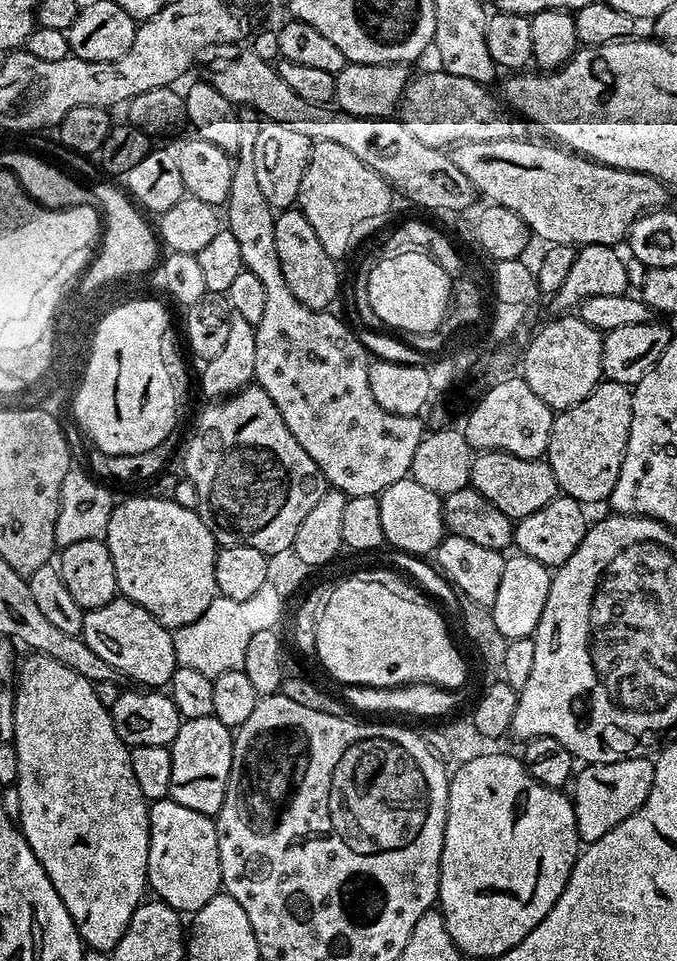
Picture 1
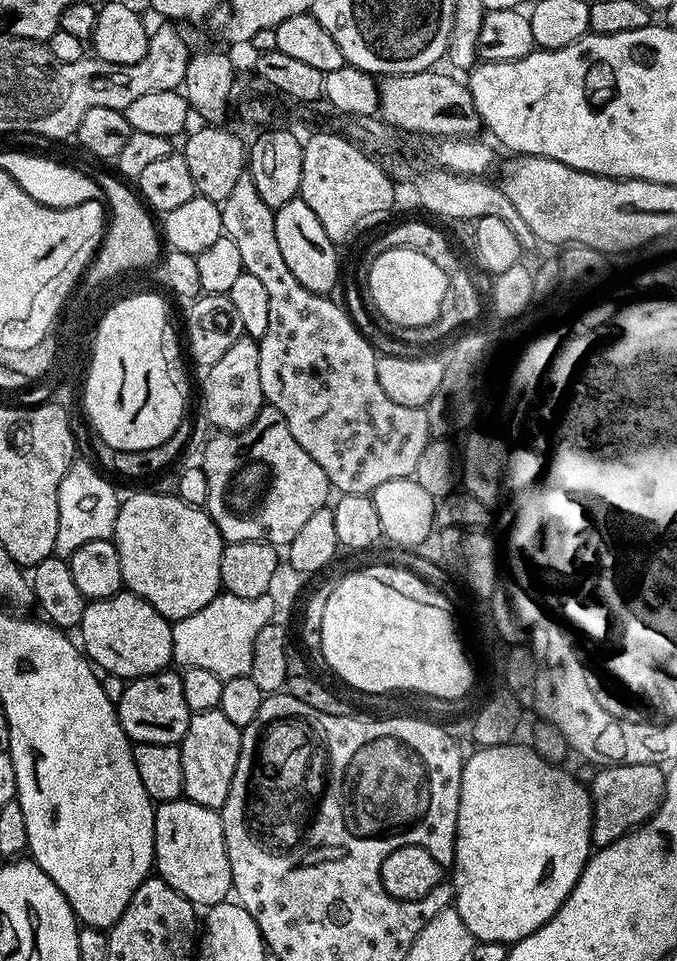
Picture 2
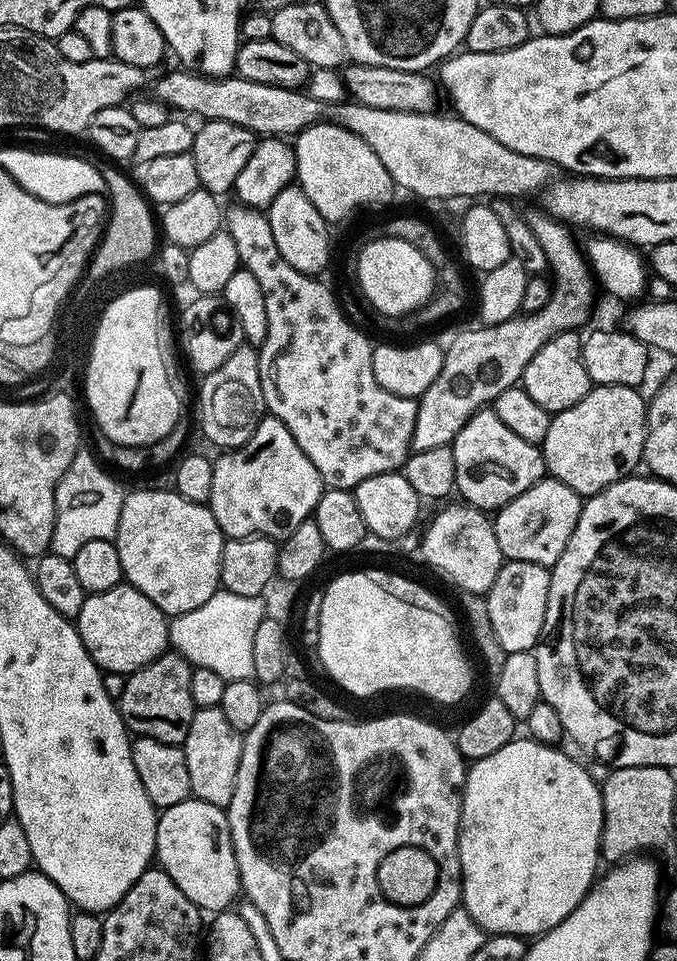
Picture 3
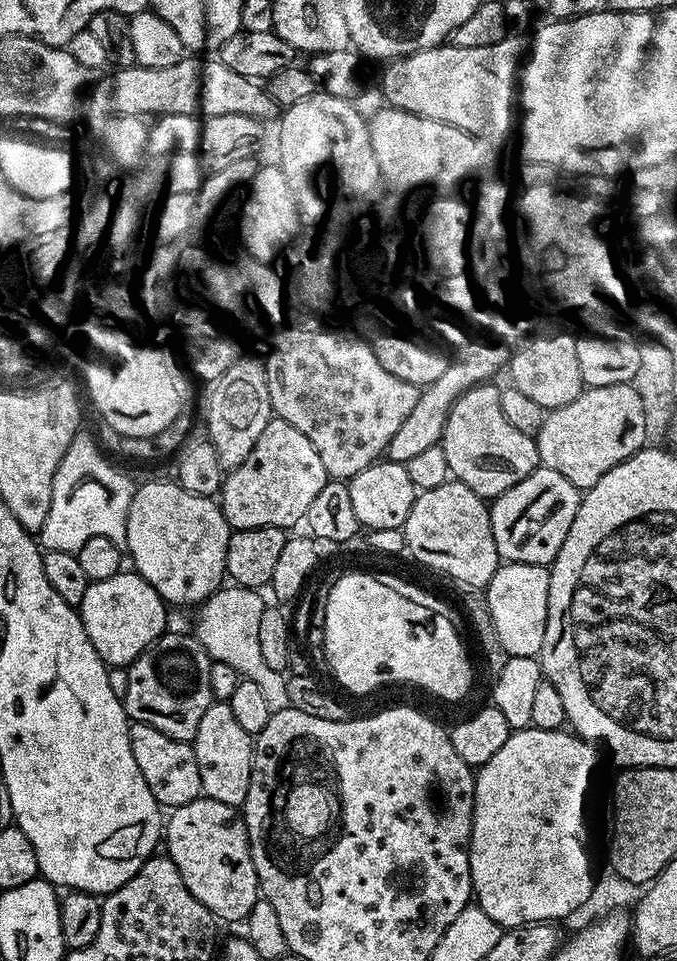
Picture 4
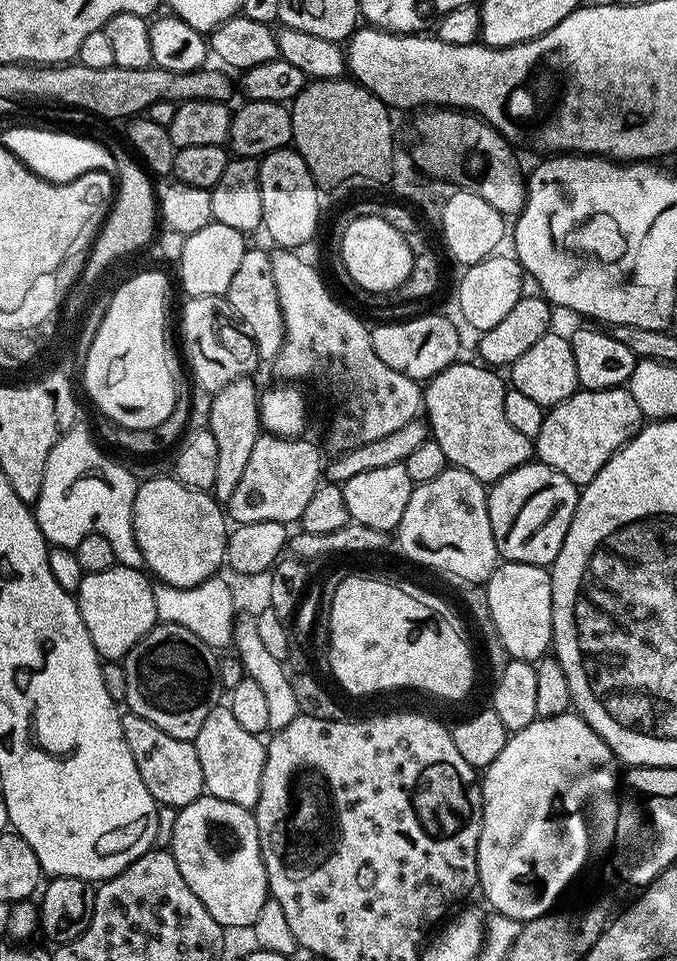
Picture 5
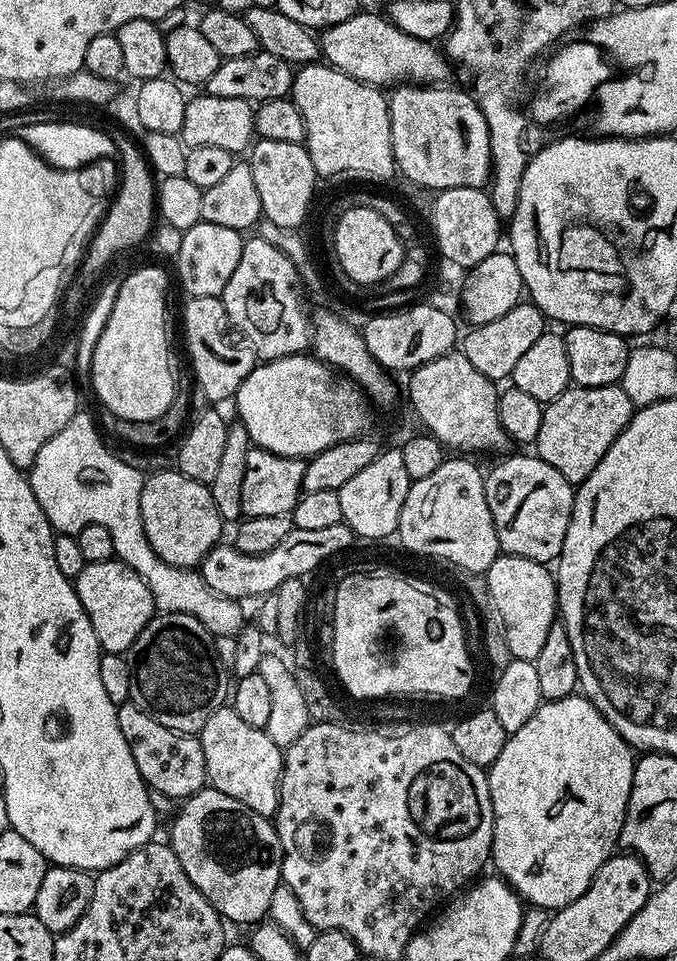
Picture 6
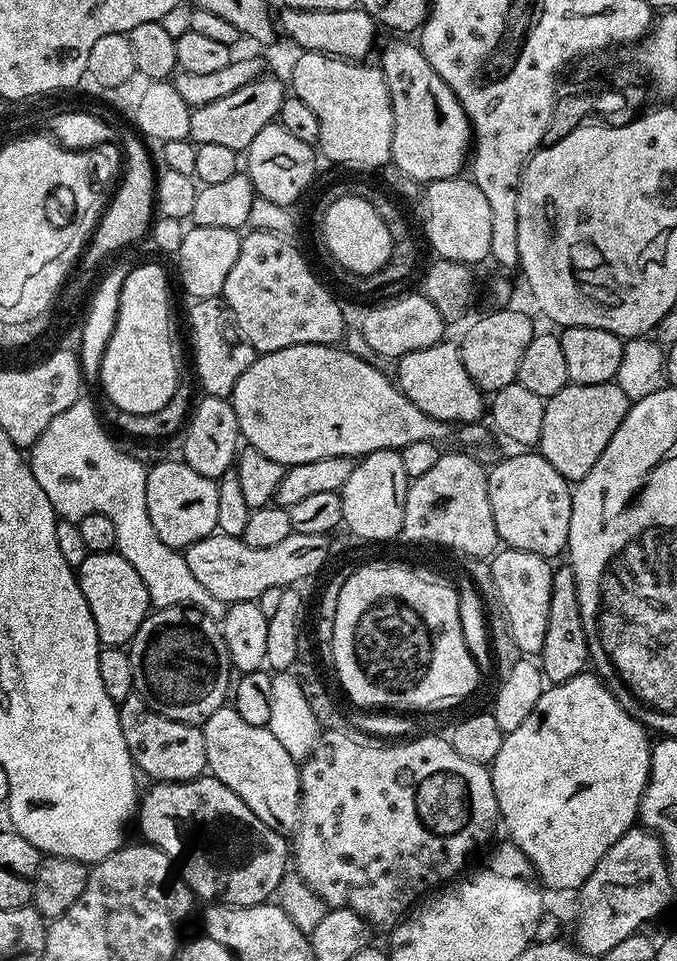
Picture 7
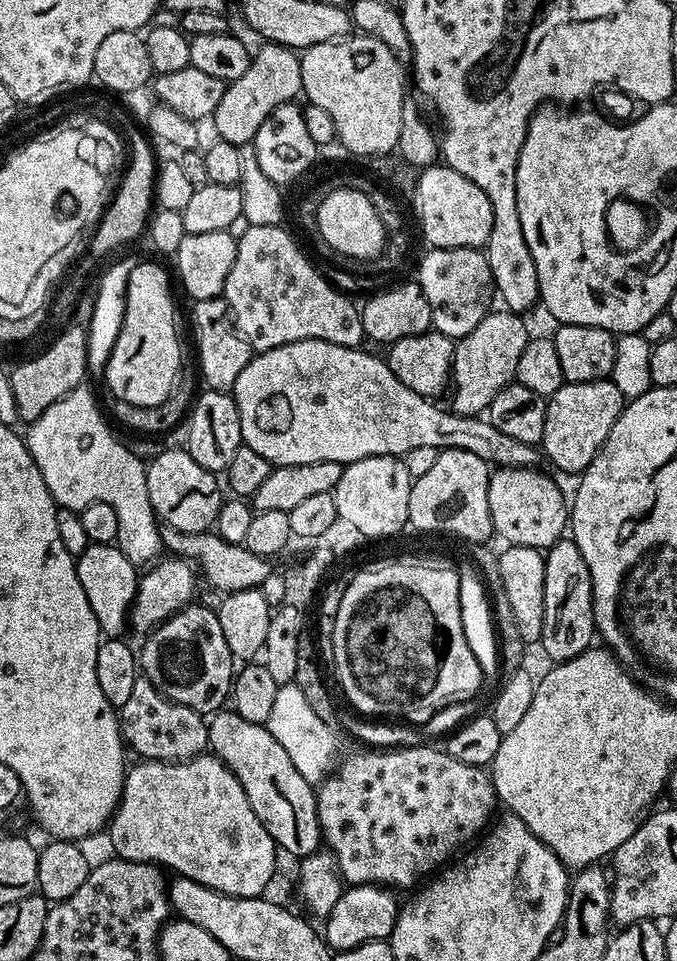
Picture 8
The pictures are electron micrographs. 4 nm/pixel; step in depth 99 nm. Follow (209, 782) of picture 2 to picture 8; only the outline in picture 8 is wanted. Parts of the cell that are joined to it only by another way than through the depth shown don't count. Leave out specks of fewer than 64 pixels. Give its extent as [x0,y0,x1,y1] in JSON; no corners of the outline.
[207,710,321,858]

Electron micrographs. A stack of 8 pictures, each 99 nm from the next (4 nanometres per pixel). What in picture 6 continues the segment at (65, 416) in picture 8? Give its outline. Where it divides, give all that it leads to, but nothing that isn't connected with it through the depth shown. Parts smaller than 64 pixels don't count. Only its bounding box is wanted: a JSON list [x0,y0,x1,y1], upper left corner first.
[30,410,244,638]

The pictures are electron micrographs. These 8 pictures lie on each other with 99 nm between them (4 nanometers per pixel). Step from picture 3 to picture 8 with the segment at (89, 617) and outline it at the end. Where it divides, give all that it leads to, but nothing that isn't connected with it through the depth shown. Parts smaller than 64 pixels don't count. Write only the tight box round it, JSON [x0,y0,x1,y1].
[75,543,138,638]

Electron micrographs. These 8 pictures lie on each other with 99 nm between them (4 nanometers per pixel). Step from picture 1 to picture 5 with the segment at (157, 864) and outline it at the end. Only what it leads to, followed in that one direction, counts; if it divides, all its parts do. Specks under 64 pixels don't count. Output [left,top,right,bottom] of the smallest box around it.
[170,794,270,929]

